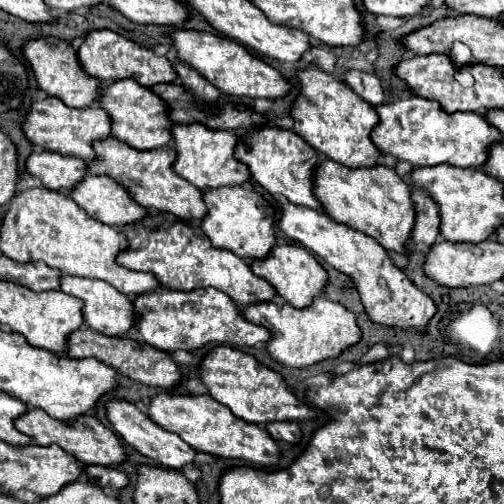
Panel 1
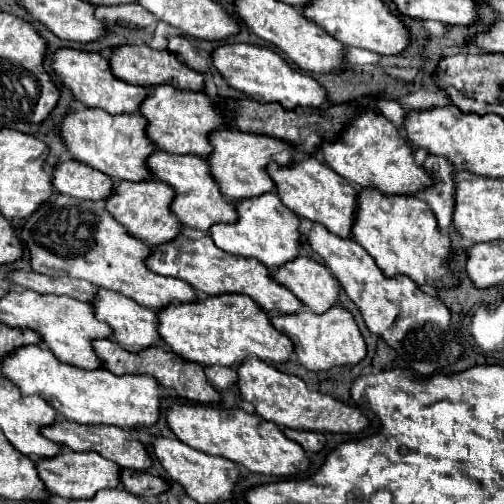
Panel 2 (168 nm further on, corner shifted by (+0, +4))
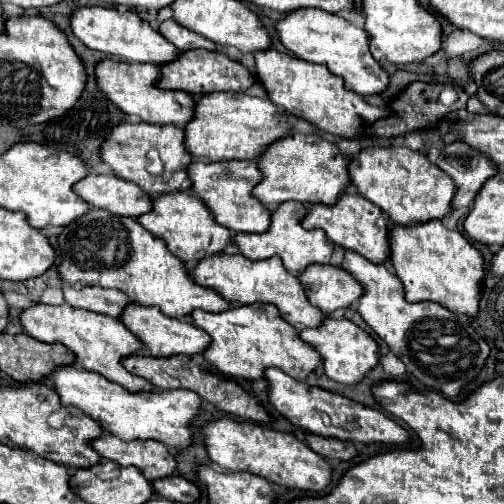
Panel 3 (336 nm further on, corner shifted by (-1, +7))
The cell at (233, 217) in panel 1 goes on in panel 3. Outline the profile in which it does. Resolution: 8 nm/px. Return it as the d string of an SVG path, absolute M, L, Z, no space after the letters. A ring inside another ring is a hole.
M284 201L270 213L270 227L264 233L234 233L232 245L248 259L266 259L272 255L278 255L284 263L284 269L292 275L298 275L312 263L328 263L334 247L326 241L326 235L320 229L306 231L300 225L300 219L304 217L306 207L298 201Z

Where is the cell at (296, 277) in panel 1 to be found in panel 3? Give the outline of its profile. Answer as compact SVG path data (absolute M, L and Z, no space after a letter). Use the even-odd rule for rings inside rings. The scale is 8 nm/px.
M308 265L298 275L298 281L306 287L308 301L324 315L330 315L340 307L348 307L362 293L360 283L348 271L334 265Z

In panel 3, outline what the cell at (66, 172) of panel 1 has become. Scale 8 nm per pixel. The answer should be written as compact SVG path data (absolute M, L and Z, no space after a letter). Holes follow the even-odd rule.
M90 173L74 185L74 191L84 197L88 205L126 217L138 217L150 209L150 197L146 191L114 175Z

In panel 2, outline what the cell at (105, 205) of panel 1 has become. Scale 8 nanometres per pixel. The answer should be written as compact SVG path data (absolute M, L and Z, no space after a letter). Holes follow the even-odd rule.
M161 180L151 182L115 182L115 192L105 200L107 210L113 214L115 220L119 220L127 232L149 246L161 246L165 242L175 240L183 224L181 220L171 212L171 202L175 198L175 192L171 192L169 184L163 184Z

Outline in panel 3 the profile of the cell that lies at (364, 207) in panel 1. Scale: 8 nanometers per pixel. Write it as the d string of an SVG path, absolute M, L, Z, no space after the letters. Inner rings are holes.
M440 219L416 225L392 225L388 231L390 265L404 285L408 301L434 301L450 311L464 315L478 313L480 283L484 277L482 255L462 237L462 233L446 229Z

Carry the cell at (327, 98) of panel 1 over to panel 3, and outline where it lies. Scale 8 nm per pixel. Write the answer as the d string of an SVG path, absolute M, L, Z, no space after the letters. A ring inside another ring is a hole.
M368 145L362 147L360 153L350 161L348 165L350 181L358 189L360 195L364 195L368 201L378 205L384 213L388 213L390 221L396 225L412 225L418 221L428 219L442 219L446 213L450 213L450 199L454 193L452 179L434 163L428 161L428 157L420 151L412 151L406 145Z

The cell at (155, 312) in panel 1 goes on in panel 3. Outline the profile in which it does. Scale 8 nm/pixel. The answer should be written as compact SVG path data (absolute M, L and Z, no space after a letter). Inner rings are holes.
M268 303L238 305L222 313L196 309L196 313L190 315L190 321L210 335L210 345L204 349L202 357L228 377L262 379L266 367L278 367L286 375L306 381L320 363L320 355L310 345L302 343L296 329L280 317L274 305Z

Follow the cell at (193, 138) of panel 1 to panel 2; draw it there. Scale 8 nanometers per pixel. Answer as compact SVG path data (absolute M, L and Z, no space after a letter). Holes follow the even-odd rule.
M221 130L211 134L211 144L213 144L213 154L207 158L211 174L217 180L223 196L235 202L263 196L275 188L275 182L267 172L269 164L291 166L295 162L295 146L273 136L249 134L241 130Z

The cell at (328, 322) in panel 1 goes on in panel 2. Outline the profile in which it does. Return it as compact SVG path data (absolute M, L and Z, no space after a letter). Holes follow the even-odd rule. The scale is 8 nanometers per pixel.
M341 306L329 308L325 314L313 314L309 310L301 310L289 316L275 316L271 318L271 324L295 344L297 360L313 372L325 372L339 366L355 366L367 354L365 340L353 320L353 314Z

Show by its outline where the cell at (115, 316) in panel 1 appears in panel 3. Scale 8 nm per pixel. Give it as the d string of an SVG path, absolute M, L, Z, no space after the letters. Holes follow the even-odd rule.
M128 303L128 307L122 311L122 315L118 319L140 339L140 343L150 351L148 355L152 355L152 357L196 355L196 353L202 353L202 349L206 349L208 341L210 341L210 337L204 331L200 331L196 325L192 325L190 321L172 319L172 317L164 315L158 307Z

